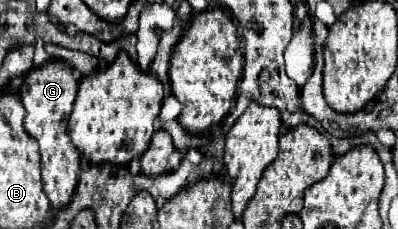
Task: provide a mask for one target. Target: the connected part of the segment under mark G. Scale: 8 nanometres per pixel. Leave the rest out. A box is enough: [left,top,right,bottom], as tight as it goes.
[20,61,80,209]

